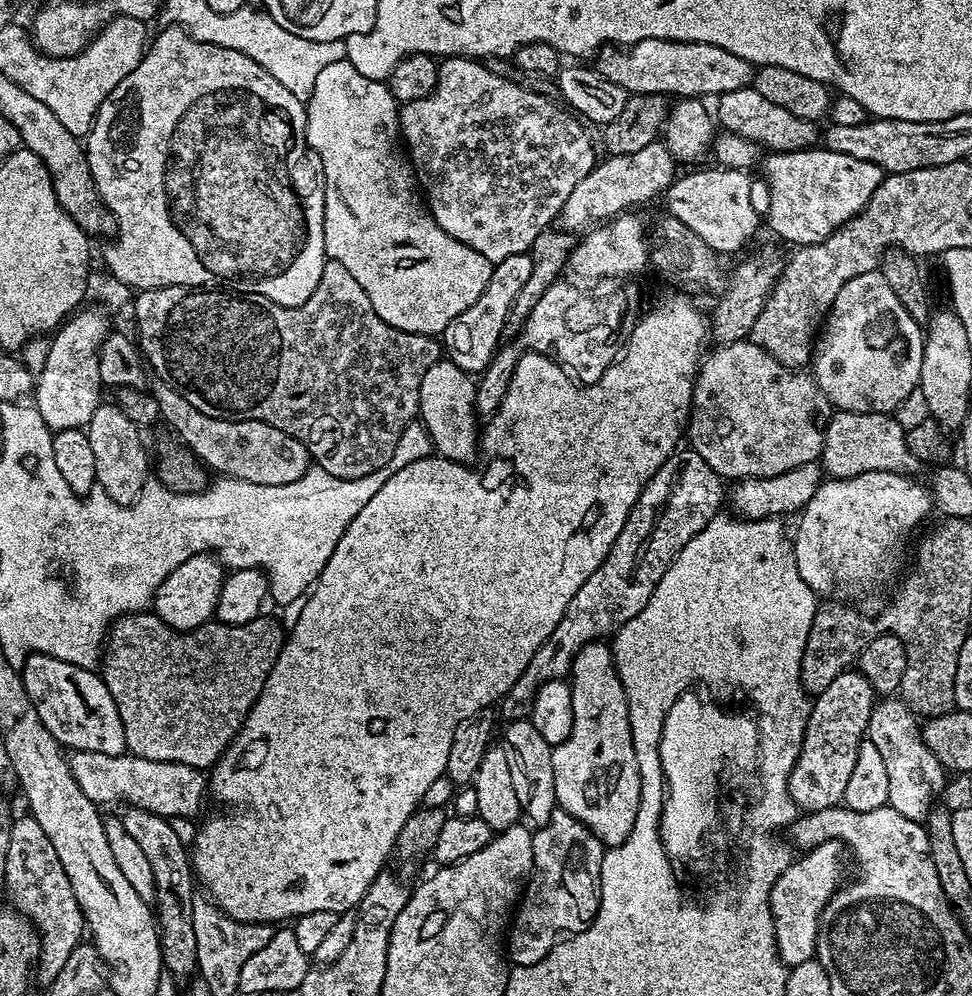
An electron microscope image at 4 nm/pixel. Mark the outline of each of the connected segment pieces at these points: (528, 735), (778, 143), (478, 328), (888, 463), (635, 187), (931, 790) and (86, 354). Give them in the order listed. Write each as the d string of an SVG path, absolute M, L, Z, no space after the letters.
M531 719L509 720L503 726L505 728L502 747L506 750L506 762L510 765L518 806L533 825L539 826L546 823L550 814L558 808L554 794L553 745L548 744L546 738L538 734L538 730L534 730Z
M751 86L728 91L717 99L716 104L718 104L716 120L725 131L750 138L751 141L769 151L795 152L817 143L818 128L813 121L795 117L790 110L785 110L782 106L776 106L767 101L762 94L757 92L756 88Z
M528 252L522 254L510 254L510 258L502 258L495 261L492 265L492 273L490 274L490 282L486 282L486 290L482 290L482 294L478 294L478 302L474 302L474 306L470 306L466 310L462 310L462 314L458 314L458 318L454 318L454 322L450 322L450 326L446 326L446 330L442 333L442 348L446 353L447 359L454 361L462 369L469 374L483 373L488 364L502 344L500 335L504 332L504 323L509 323L512 307L518 298L522 286L526 286L527 280L530 278L530 266L532 258Z
M841 412L835 413L829 424L824 428L824 450L822 453L822 467L829 477L837 480L854 478L858 474L867 472L898 472L907 473L908 468L917 467L918 461L908 448L906 430L898 423L895 415L887 412Z
M657 142L634 150L634 154L608 156L574 186L570 198L562 206L558 224L569 234L587 233L589 230L609 221L613 216L627 213L634 204L644 204L655 196L663 197L674 179L674 157L667 144Z
M884 698L872 705L866 739L882 754L890 782L887 807L898 810L902 818L927 821L934 801L946 780L946 770L934 758L922 735L922 724L915 712L899 698Z
M95 307L87 308L69 316L55 329L46 364L34 380L34 410L42 414L42 422L53 433L75 428L87 429L90 418L94 418L94 410L98 410L102 403L98 358L102 342L108 337L110 325L103 316L103 311Z

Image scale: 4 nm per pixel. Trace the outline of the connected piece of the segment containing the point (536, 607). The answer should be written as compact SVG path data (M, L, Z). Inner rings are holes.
M671 294L667 298L664 308L660 306L658 310L651 310L648 316L642 317L634 323L633 333L630 334L623 345L625 346L624 353L621 356L619 353L618 358L613 359L612 365L602 374L602 378L599 378L598 382L593 384L581 386L551 355L525 351L519 357L517 365L514 366L512 380L509 382L509 388L506 390L505 397L502 398L498 410L487 421L488 429L485 432L483 429L482 435L479 437L479 451L482 456L484 452L485 458L488 459L481 472L476 468L468 468L472 466L467 463L459 460L448 460L439 454L424 456L421 460L412 460L409 464L402 465L400 469L397 467L390 479L382 486L382 490L378 490L378 494L374 494L374 498L370 498L370 502L366 502L366 506L362 506L362 510L358 510L358 514L354 514L354 522L350 522L350 526L346 526L342 538L338 538L338 546L334 546L334 554L330 554L322 574L316 580L311 591L307 593L306 599L299 605L299 608L301 607L300 613L297 614L296 621L292 624L292 632L290 628L287 633L282 650L262 686L262 694L258 694L256 704L250 710L248 717L245 718L244 725L240 728L240 733L232 739L228 749L216 761L210 772L211 799L213 796L218 803L225 804L228 809L225 812L218 813L217 816L210 817L197 830L196 841L193 844L191 841L190 844L192 870L195 879L199 883L201 880L208 887L206 889L207 895L230 918L247 924L270 924L276 926L281 922L295 921L298 916L315 914L317 910L330 910L337 914L351 912L360 903L361 898L370 890L370 886L377 874L385 871L387 864L384 863L387 862L388 856L390 860L393 855L398 834L402 830L402 826L406 826L406 818L410 818L410 814L414 814L416 809L421 807L423 794L437 781L439 776L444 775L446 758L450 758L450 750L457 730L465 727L469 723L467 720L471 716L478 715L483 708L490 707L495 700L496 703L503 701L504 697L508 695L508 691L512 689L514 682L518 682L518 678L526 670L526 666L530 666L530 658L534 658L534 654L544 645L546 638L550 638L550 634L554 634L554 626L558 626L558 622L562 622L562 614L566 614L566 606L570 606L570 598L574 598L574 594L578 594L578 590L582 590L582 582L586 582L586 578L590 578L590 574L594 574L594 570L598 570L598 566L602 566L606 554L610 554L618 534L622 534L622 526L626 526L626 518L630 514L634 502L638 502L644 485L660 469L662 462L666 462L666 458L670 458L673 452L677 451L678 443L676 444L676 439L679 436L681 439L685 435L688 417L692 410L692 388L696 384L696 373L700 370L702 357L706 352L704 343L709 343L710 340L710 324L706 319L705 313L703 316L686 297L678 295Z

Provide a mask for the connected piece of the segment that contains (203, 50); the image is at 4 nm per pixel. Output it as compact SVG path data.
M161 27L161 32L151 37L147 51L126 78L101 103L96 120L86 135L86 151L90 174L100 195L100 201L108 207L108 215L114 221L116 249L108 260L111 279L124 284L125 289L145 292L151 288L182 286L183 288L210 288L219 286L237 294L270 298L278 306L297 308L314 294L322 278L326 263L324 251L324 171L318 154L308 146L308 113L305 101L294 98L282 82L266 74L254 58L246 58L238 50L226 50L226 46L214 46L192 37L185 28Z

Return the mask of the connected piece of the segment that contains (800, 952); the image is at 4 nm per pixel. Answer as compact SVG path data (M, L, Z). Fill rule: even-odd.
M827 840L801 856L804 856L801 860L799 857L789 868L782 870L770 890L772 917L776 919L776 945L782 962L787 964L789 969L802 966L802 962L815 957L820 915L845 879L846 852L837 841Z

